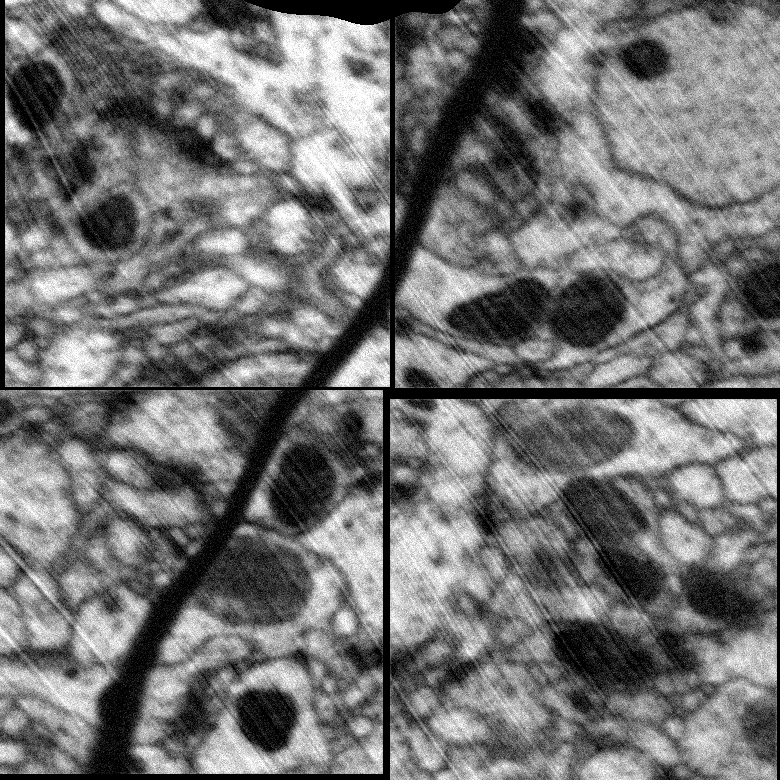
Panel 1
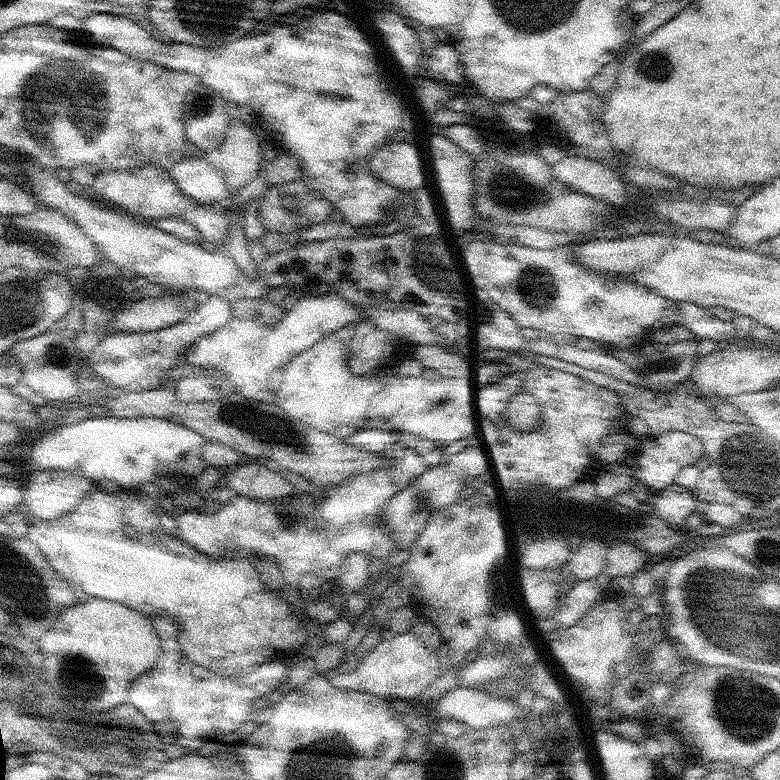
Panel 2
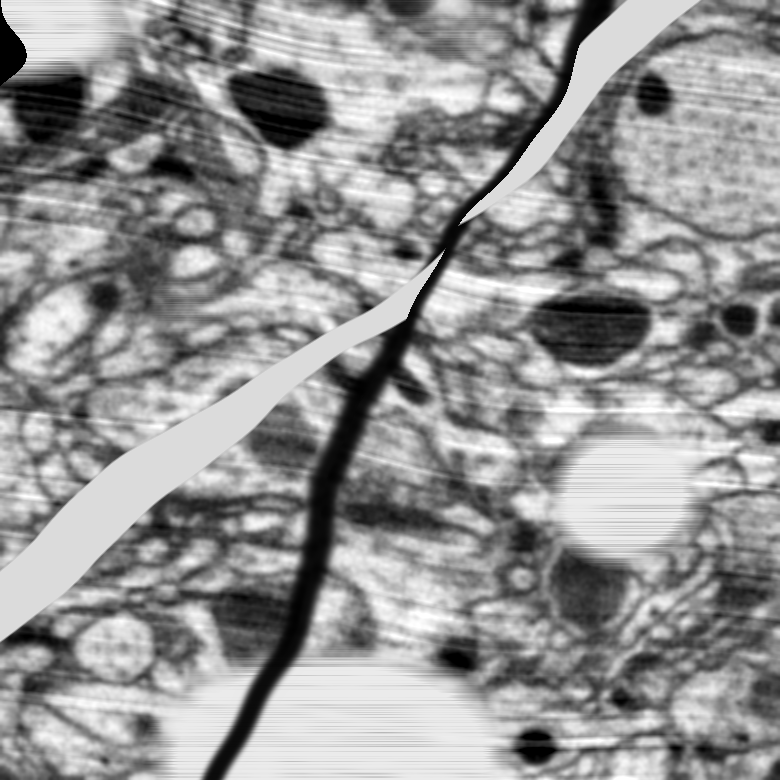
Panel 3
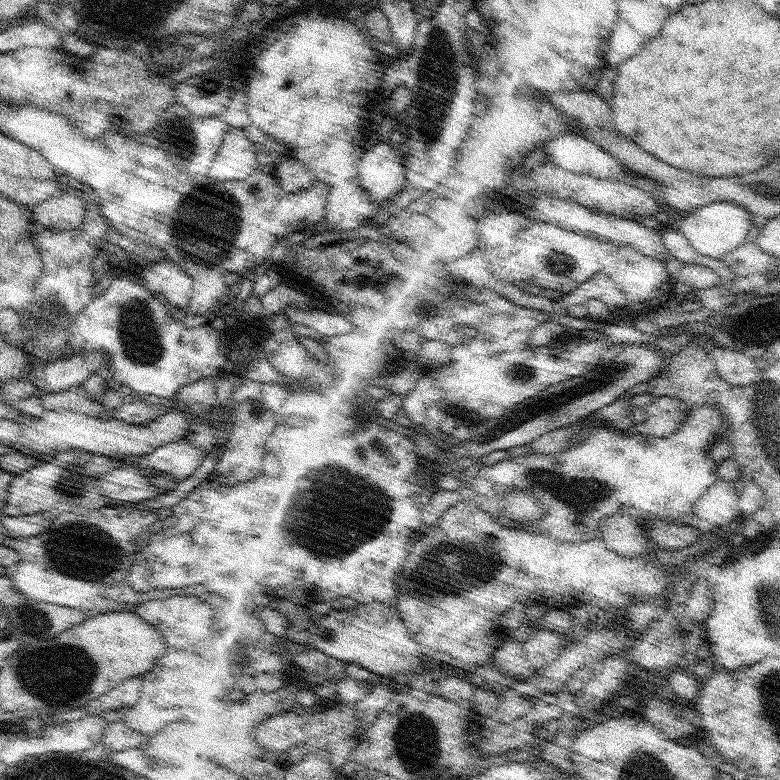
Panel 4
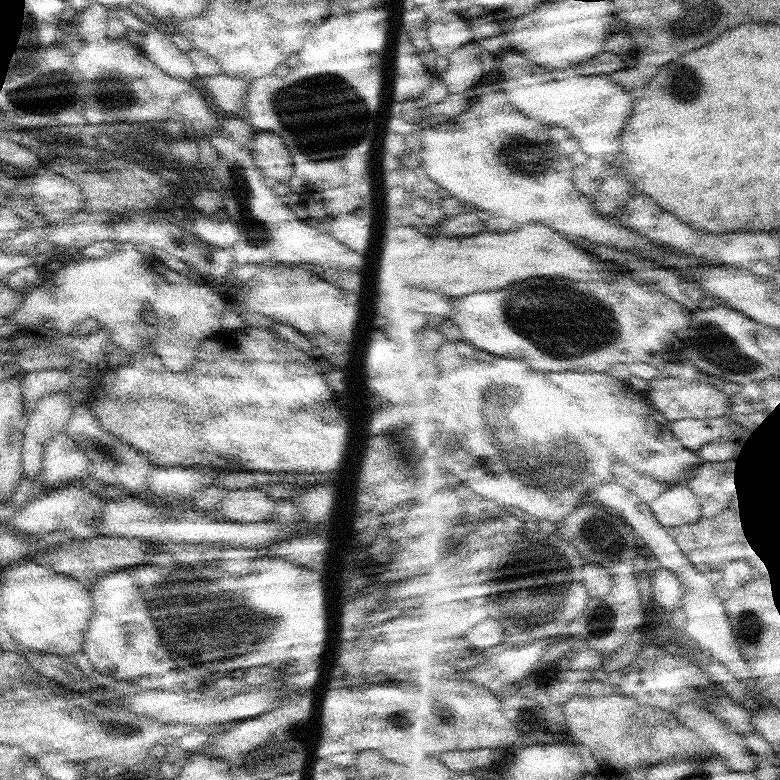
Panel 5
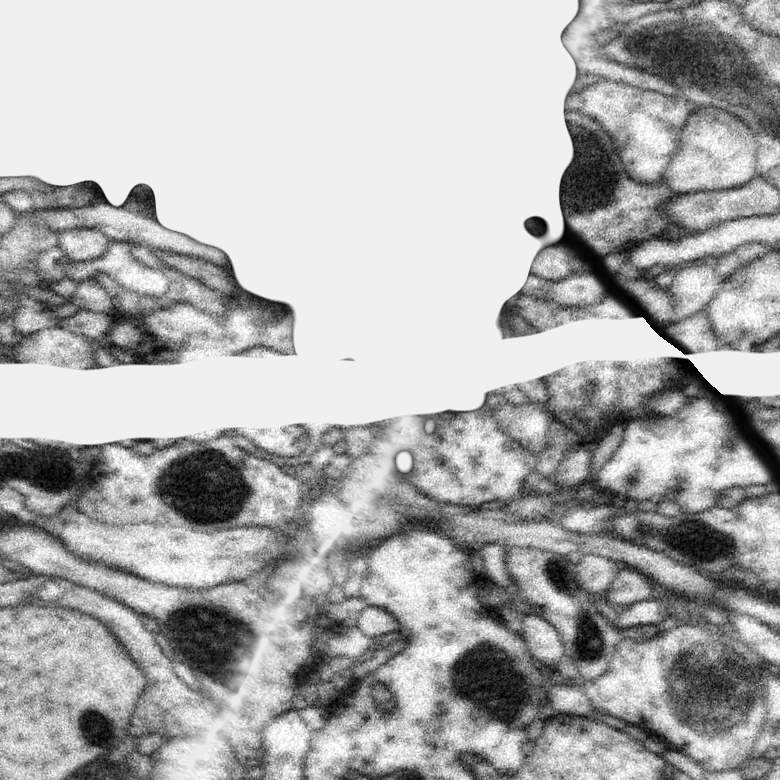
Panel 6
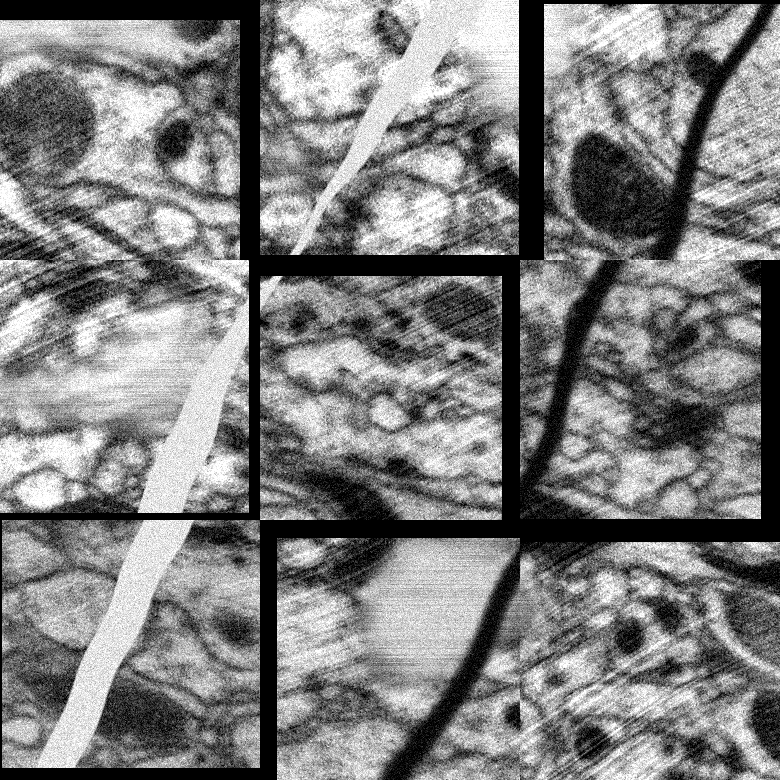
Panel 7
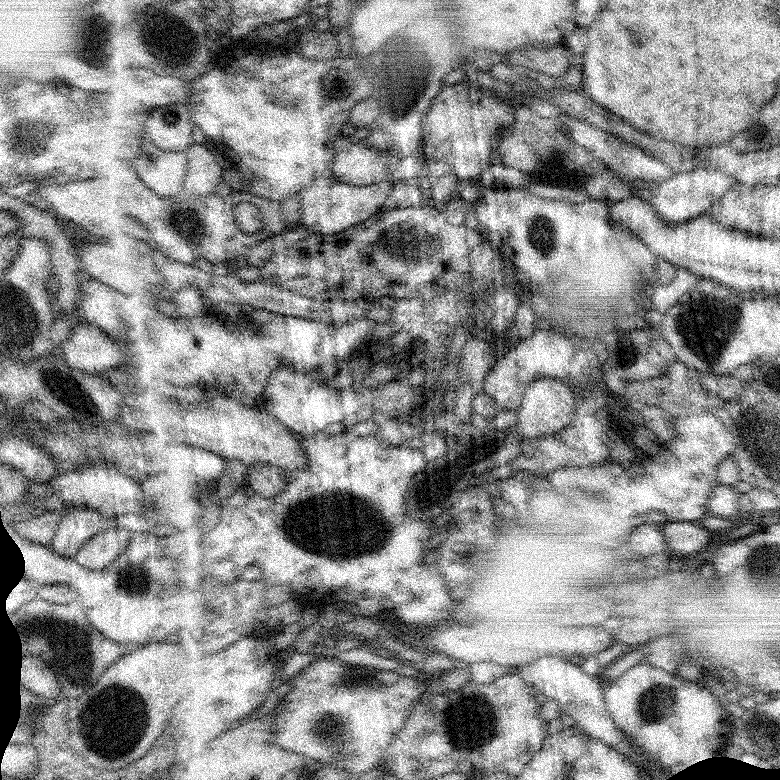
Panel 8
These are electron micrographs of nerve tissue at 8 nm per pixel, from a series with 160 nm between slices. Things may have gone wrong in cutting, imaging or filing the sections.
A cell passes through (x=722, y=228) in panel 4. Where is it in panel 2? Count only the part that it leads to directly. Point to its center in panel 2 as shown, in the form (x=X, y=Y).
(x=773, y=209)

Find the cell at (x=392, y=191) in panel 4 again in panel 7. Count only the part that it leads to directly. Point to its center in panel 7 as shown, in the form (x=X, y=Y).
(x=53, y=116)

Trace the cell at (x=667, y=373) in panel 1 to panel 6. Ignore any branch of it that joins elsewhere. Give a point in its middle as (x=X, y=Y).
(x=55, y=352)

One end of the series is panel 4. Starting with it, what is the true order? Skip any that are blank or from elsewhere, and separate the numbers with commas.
4, 8, 2, 7, 6, 5, 3, 1

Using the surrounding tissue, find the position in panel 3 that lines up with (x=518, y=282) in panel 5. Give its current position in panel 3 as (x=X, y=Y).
(x=537, y=307)

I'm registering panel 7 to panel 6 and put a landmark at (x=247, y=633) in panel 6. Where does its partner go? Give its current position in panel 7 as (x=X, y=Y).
(x=592, y=190)

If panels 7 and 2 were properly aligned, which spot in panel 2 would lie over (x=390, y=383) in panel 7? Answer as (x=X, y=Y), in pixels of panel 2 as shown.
(x=385, y=338)

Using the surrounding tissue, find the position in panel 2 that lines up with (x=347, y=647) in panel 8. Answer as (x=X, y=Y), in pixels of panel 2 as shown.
(x=340, y=677)

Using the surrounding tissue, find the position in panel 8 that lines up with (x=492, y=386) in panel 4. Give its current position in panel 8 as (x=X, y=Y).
(x=505, y=368)

